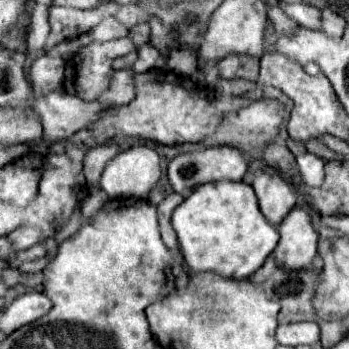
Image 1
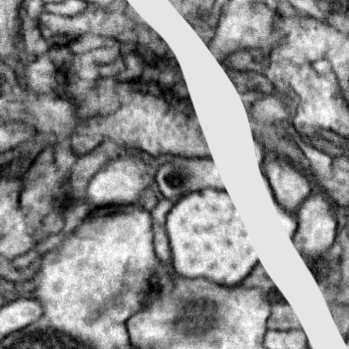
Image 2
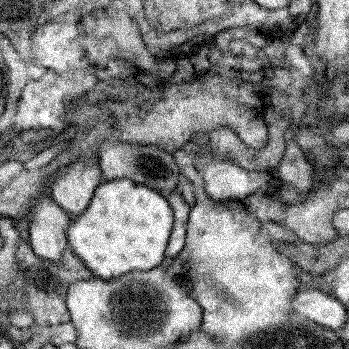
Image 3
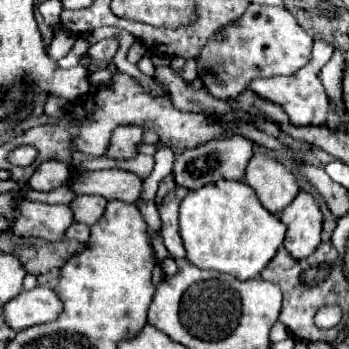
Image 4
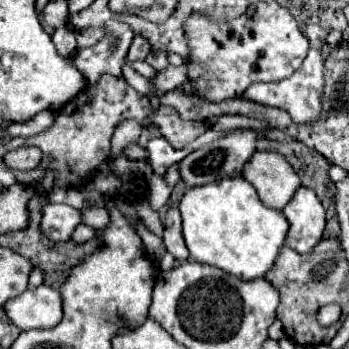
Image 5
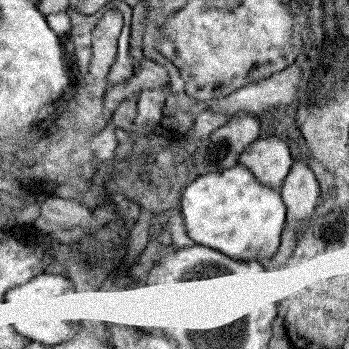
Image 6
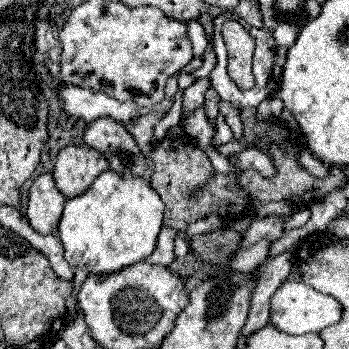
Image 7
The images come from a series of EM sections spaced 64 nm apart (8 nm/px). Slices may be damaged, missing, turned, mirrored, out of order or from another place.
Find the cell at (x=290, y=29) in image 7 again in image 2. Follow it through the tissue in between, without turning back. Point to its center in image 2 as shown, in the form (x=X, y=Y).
(x=42, y=75)

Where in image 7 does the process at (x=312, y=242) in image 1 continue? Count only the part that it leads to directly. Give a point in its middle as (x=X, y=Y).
(x=44, y=210)

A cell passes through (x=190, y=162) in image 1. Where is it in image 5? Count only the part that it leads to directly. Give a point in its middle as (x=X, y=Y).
(x=225, y=158)

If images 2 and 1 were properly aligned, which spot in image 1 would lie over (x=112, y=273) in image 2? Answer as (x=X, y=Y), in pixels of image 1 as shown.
(x=127, y=264)

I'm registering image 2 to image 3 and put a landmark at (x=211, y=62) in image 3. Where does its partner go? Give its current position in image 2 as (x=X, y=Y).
(x=123, y=71)

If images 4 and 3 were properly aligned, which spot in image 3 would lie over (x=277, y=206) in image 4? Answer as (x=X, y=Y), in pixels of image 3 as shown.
(x=71, y=206)

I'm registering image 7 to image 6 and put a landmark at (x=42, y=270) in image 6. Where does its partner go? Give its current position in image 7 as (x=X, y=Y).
(x=304, y=278)

